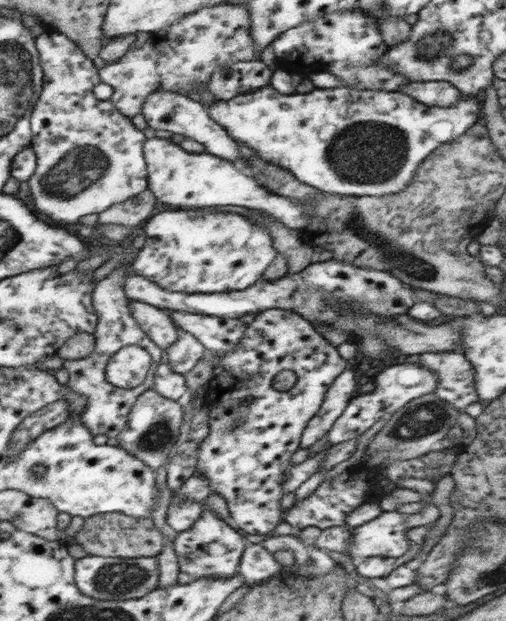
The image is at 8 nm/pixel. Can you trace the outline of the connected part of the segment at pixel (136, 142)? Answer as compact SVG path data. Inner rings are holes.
M44 32L39 36L37 40L38 49L41 50L41 61L45 67L45 87L43 94L40 97L40 102L35 106L34 111L34 149L39 158L38 172L29 180L29 184L32 188L32 198L38 206L38 212L50 220L56 220L58 224L60 222L66 222L66 224L78 224L84 216L90 216L90 214L102 214L106 210L110 210L112 206L120 205L122 202L129 201L130 198L135 198L139 194L145 193L150 189L150 171L149 162L145 155L146 142L150 139L145 133L145 130L139 130L136 128L136 124L132 122L130 116L126 116L116 106L116 103L111 99L100 100L96 96L96 86L102 84L101 69L94 64L94 59L90 58L86 54L85 50L80 47L73 39L70 39L66 34L52 34L52 32Z

